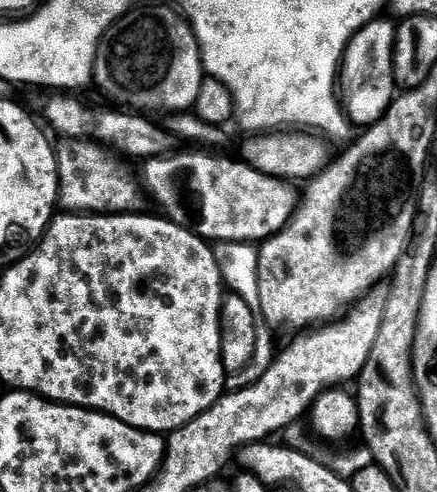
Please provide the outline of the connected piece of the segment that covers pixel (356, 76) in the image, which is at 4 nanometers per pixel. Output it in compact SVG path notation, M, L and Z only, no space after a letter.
M385 17L373 19L350 38L336 80L340 102L351 124L365 129L378 123L396 98L394 81L394 33L396 27Z

